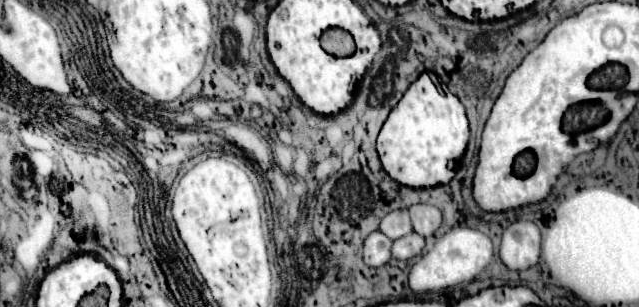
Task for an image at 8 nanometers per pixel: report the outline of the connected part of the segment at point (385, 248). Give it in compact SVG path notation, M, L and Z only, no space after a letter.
M381 231L371 233L371 237L367 237L365 241L365 253L363 259L369 267L381 267L391 259L391 239L387 235L383 235Z

